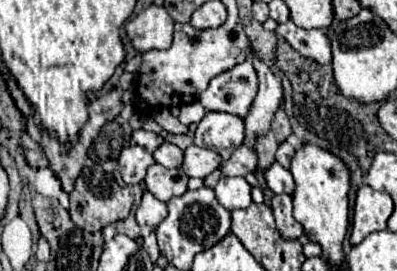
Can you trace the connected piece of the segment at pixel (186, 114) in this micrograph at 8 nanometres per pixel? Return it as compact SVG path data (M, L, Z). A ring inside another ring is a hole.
M193 101L193 103L187 103L181 107L181 115L179 115L179 121L189 127L191 123L199 123L203 117L205 117L205 109L199 105L199 101Z

